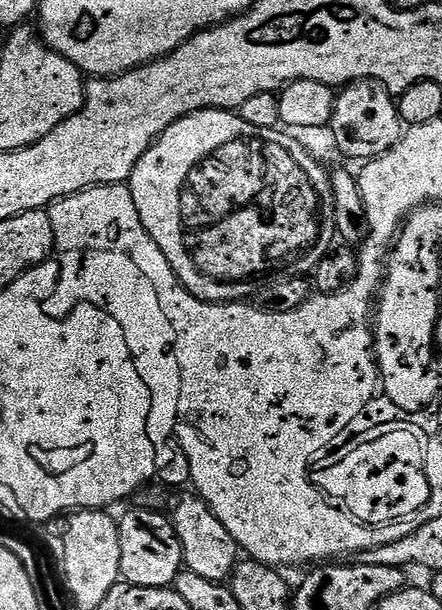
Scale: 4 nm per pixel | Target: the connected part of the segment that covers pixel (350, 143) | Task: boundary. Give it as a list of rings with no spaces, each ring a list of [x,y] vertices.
[[[354,81],[336,93],[336,107],[330,132],[336,145],[348,157],[361,157],[367,163],[373,157],[381,157],[394,143],[398,143],[405,131],[400,118],[398,101],[380,81]]]

